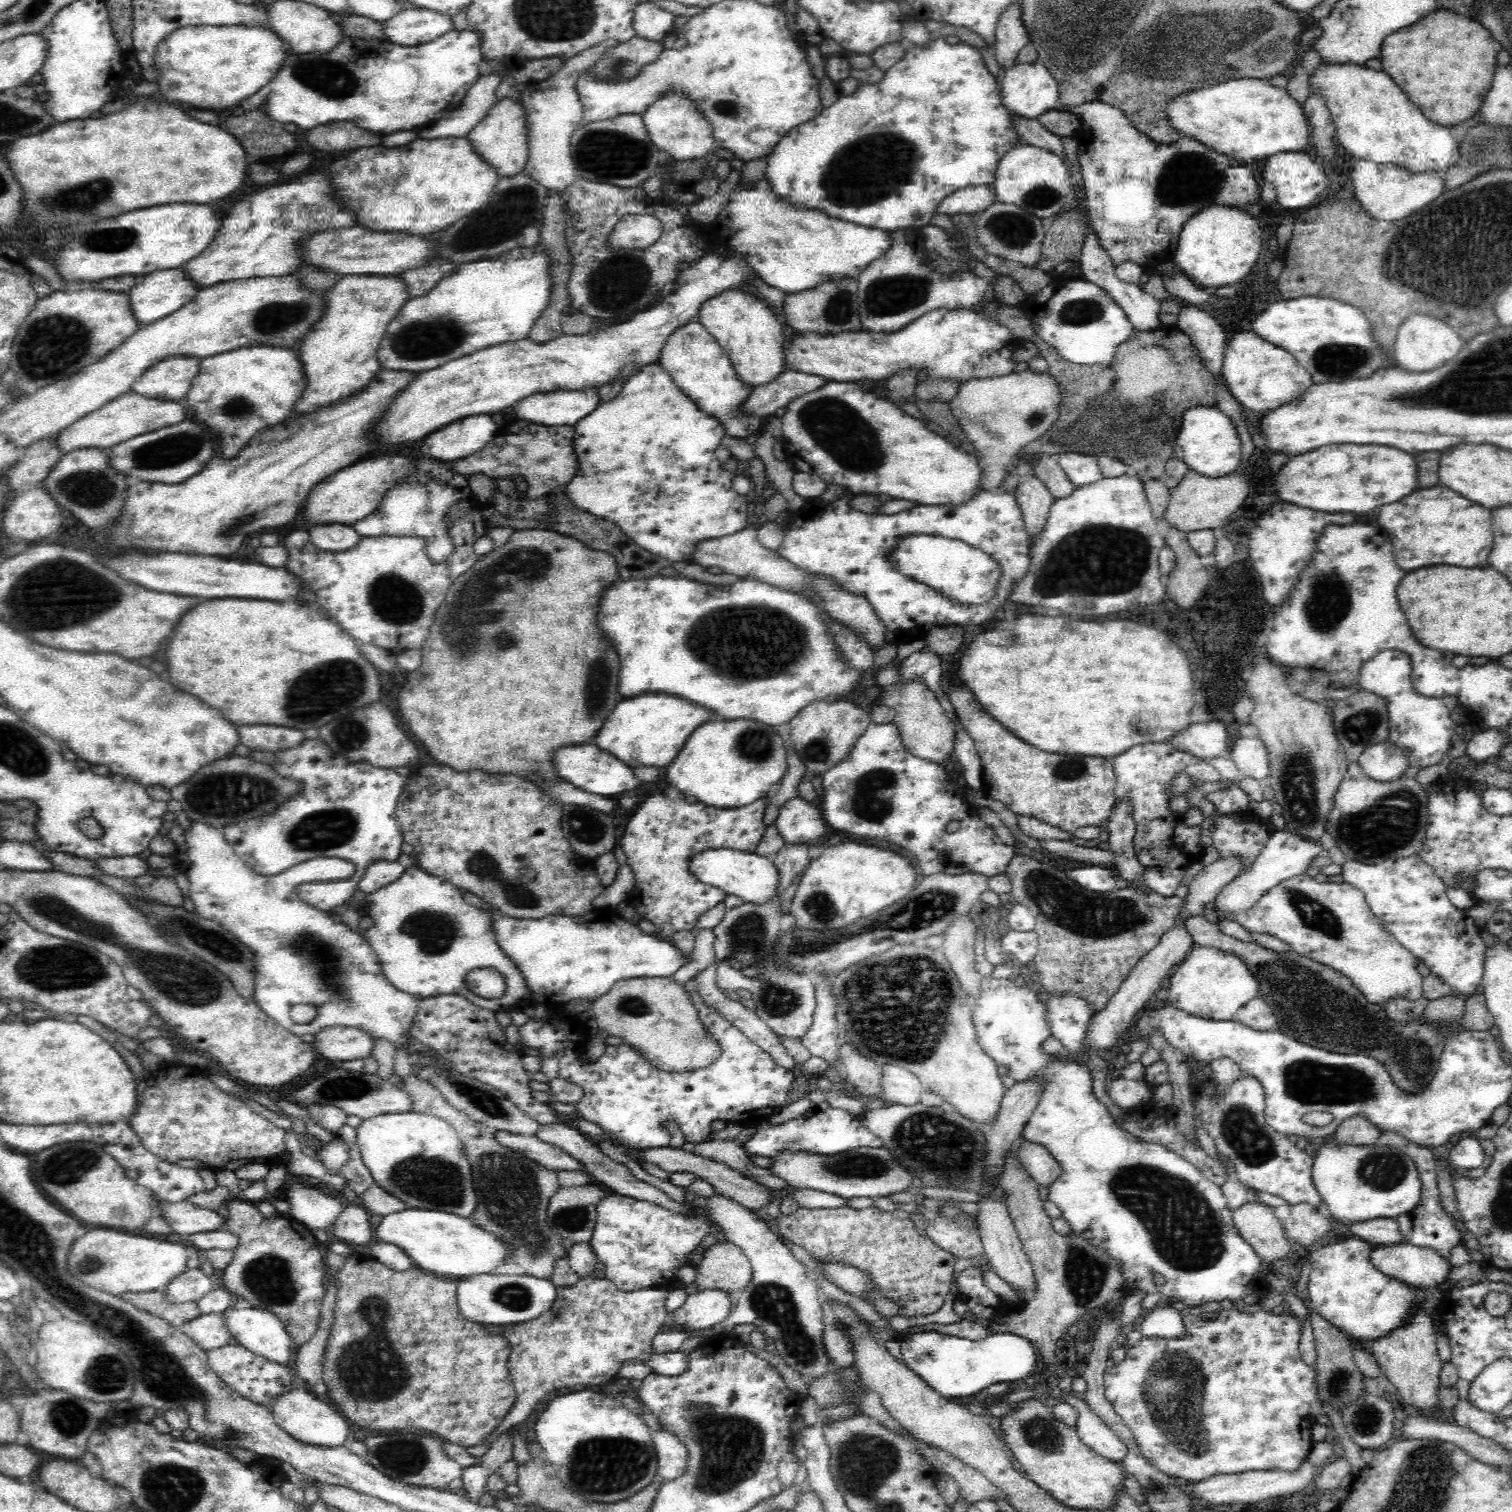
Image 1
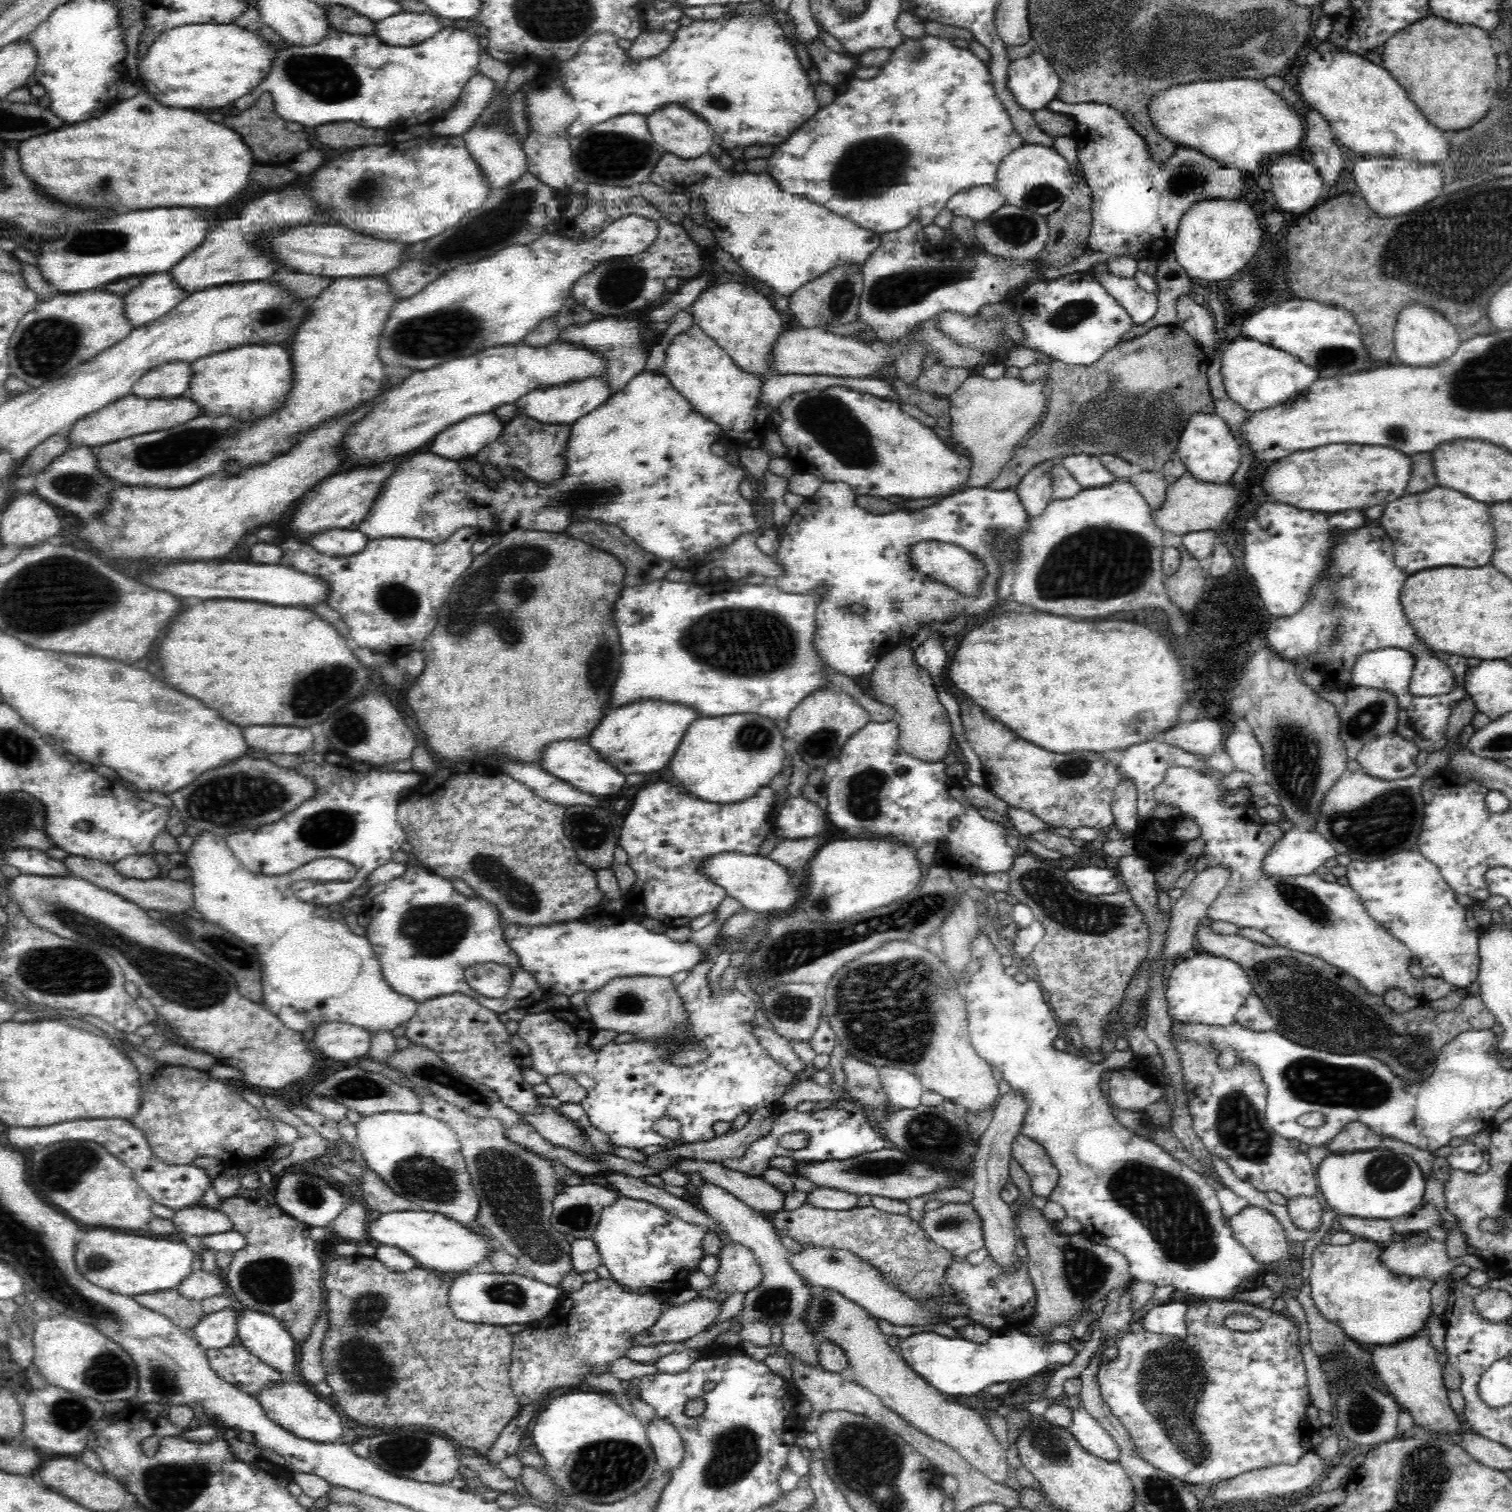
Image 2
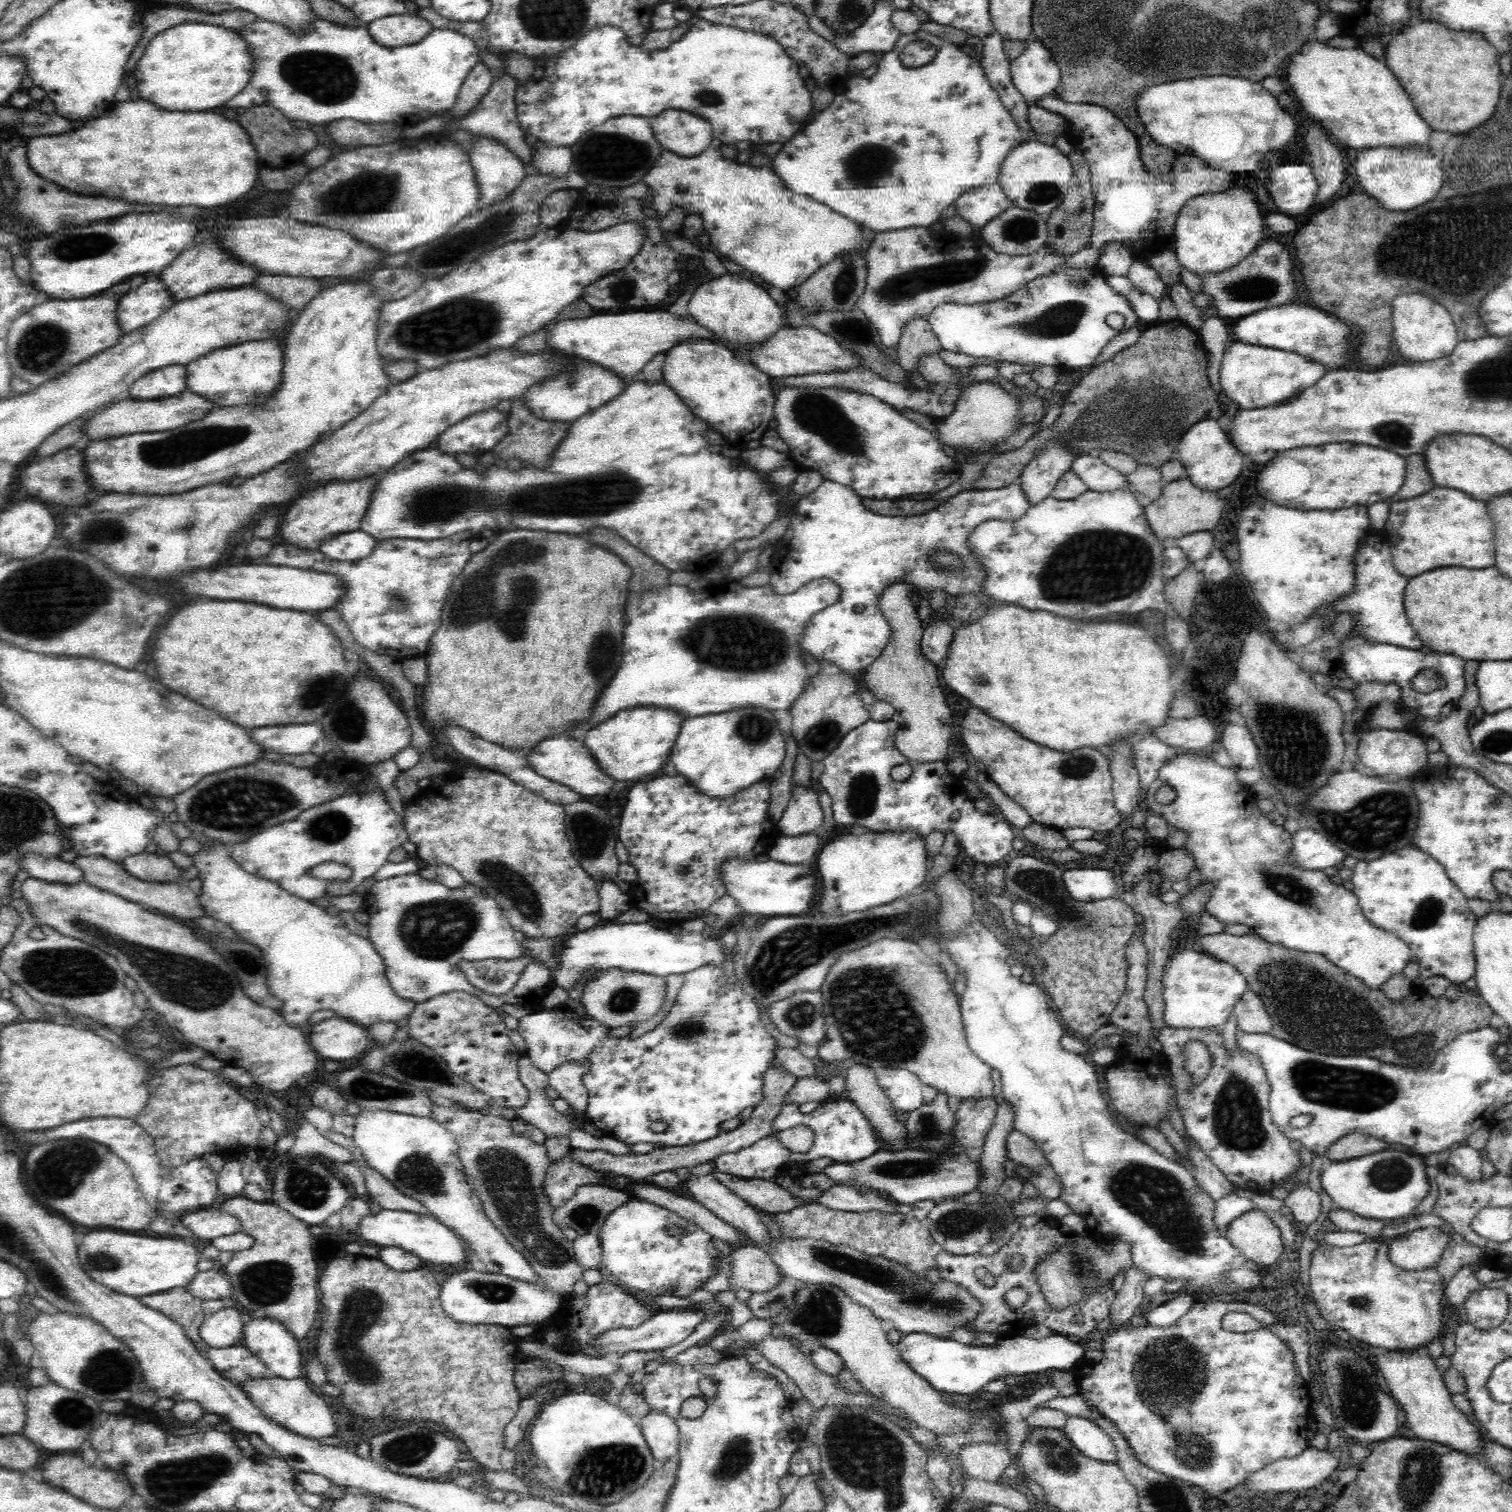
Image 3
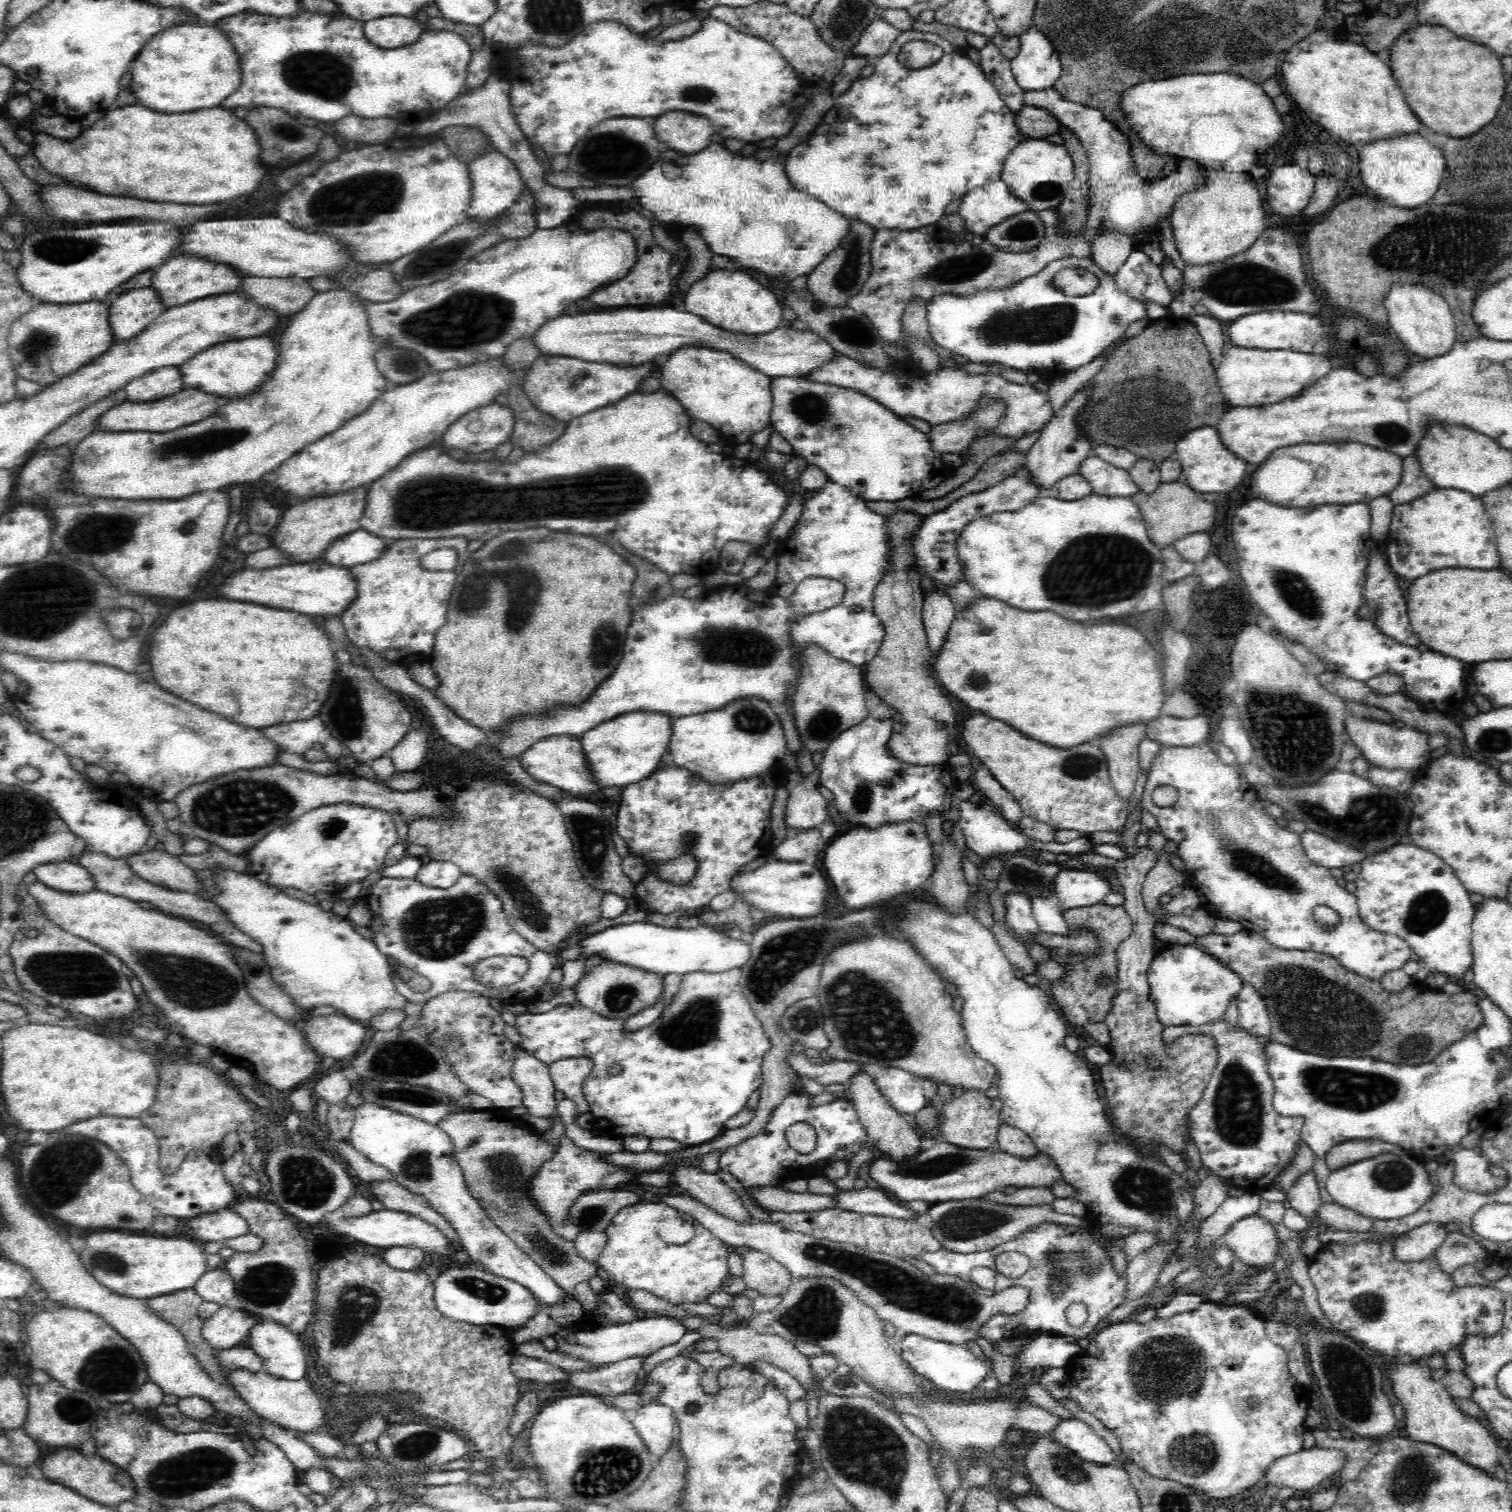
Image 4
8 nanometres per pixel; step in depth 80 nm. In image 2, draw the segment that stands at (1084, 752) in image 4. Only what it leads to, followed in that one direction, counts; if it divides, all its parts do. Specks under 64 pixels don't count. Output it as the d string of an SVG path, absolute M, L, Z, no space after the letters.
M968 696L958 706L966 738L983 766L986 788L994 796L1009 807L1032 812L1048 825L1070 830L1078 826L1098 830L1111 827L1111 804L1120 776L1110 760L1094 752L1052 754L1012 734Z

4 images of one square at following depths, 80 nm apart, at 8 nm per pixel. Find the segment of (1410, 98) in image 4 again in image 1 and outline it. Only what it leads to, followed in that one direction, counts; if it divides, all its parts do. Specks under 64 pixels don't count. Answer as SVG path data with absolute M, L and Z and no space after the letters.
M1446 9L1390 34L1384 40L1380 62L1396 86L1408 94L1410 102L1418 104L1432 122L1448 127L1472 118L1495 76L1498 48L1491 32L1478 20L1456 18L1456 13L1448 14Z

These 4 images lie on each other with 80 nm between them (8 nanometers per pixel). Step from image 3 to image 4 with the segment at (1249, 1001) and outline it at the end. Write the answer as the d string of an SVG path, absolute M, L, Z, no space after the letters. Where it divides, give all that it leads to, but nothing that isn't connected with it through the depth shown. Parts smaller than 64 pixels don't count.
M1244 982L1237 996L1237 1026L1246 1033L1269 1038L1271 1017L1261 996L1251 984Z

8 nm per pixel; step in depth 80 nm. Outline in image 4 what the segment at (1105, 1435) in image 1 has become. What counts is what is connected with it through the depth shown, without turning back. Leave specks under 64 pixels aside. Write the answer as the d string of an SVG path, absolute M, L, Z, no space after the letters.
M1070 1418L1051 1432L1052 1438L1060 1446L1072 1451L1078 1459L1096 1465L1113 1465L1118 1463L1117 1454L1110 1448L1103 1437L1098 1436L1082 1420Z

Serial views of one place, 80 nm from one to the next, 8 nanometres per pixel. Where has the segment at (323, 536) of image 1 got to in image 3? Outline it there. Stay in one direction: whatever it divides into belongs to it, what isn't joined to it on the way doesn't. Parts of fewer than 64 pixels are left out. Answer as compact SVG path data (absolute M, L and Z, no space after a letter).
M362 530L330 536L319 545L319 551L333 561L360 561L368 557L378 541Z

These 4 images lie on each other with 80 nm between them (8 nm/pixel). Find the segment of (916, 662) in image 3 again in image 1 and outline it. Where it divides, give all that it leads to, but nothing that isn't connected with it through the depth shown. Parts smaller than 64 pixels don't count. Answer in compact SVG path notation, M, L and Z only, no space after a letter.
M887 663L880 667L878 674L875 674L876 682L878 686L882 688L880 703L889 706L895 712L895 719L893 722L899 730L899 735L901 736L901 741L905 746L905 749L910 755L917 758L922 758L923 760L938 763L941 765L944 760L949 758L953 754L953 748L955 745L956 729L955 724L951 721L951 718L946 714L944 708L939 703L939 698L935 692L924 686L924 683L918 679L914 679L911 683L904 683L902 679L899 678L899 666L890 665Z

